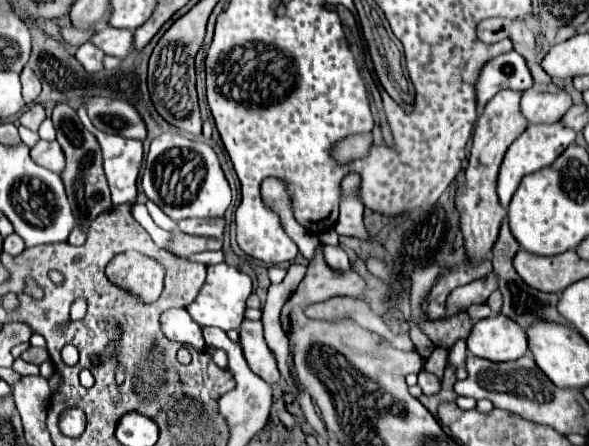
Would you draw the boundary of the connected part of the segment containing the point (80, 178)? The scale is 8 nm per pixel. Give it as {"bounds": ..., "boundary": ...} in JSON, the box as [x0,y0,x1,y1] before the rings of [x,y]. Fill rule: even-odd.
{"bounds":[53,104,111,246],"boundary":[[[57,104],[53,110],[53,124],[57,128],[57,142],[61,144],[63,154],[67,158],[67,166],[61,172],[61,180],[65,184],[67,198],[71,202],[71,208],[77,220],[77,226],[69,236],[69,244],[81,246],[87,238],[87,228],[93,222],[93,218],[97,218],[103,210],[111,206],[109,190],[101,190],[101,186],[107,186],[107,180],[101,168],[101,150],[99,150],[99,144],[95,142],[95,136],[89,130],[85,130],[81,120],[77,118],[77,112],[71,106]]]}

